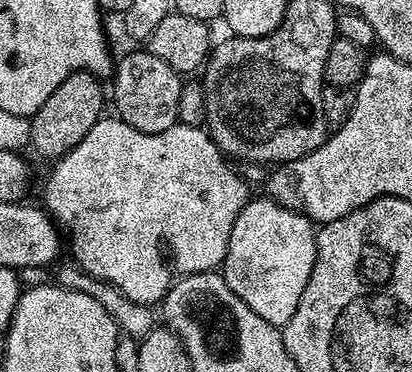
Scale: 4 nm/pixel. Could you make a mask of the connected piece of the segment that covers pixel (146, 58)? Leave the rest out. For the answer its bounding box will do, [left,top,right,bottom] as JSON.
[110,49,184,133]

